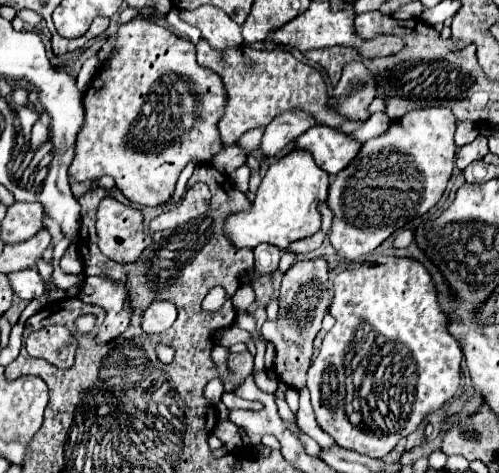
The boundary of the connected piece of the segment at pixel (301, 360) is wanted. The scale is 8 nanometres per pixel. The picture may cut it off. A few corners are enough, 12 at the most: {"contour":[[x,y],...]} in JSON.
{"contour":[[324,256],[294,262],[280,314],[262,326],[274,370],[306,384],[312,342],[328,310]]}

